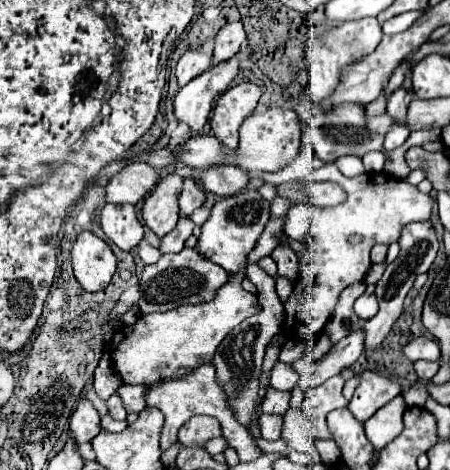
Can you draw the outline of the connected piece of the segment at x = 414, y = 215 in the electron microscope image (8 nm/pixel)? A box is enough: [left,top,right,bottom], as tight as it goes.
[285,163,433,337]

